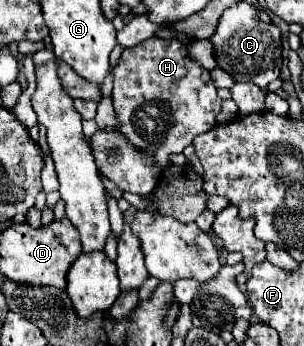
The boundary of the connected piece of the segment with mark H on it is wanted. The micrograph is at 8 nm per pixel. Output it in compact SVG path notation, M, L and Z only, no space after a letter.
M154 36L152 40L144 40L132 48L126 48L112 70L114 74L114 90L112 102L116 110L116 130L126 136L140 152L148 154L152 162L162 170L170 166L170 158L180 154L186 146L192 144L192 138L208 132L216 126L216 116L222 110L222 98L216 94L216 86L212 84L212 76L206 68L200 68L196 60L188 56L188 48L180 40L162 40Z

